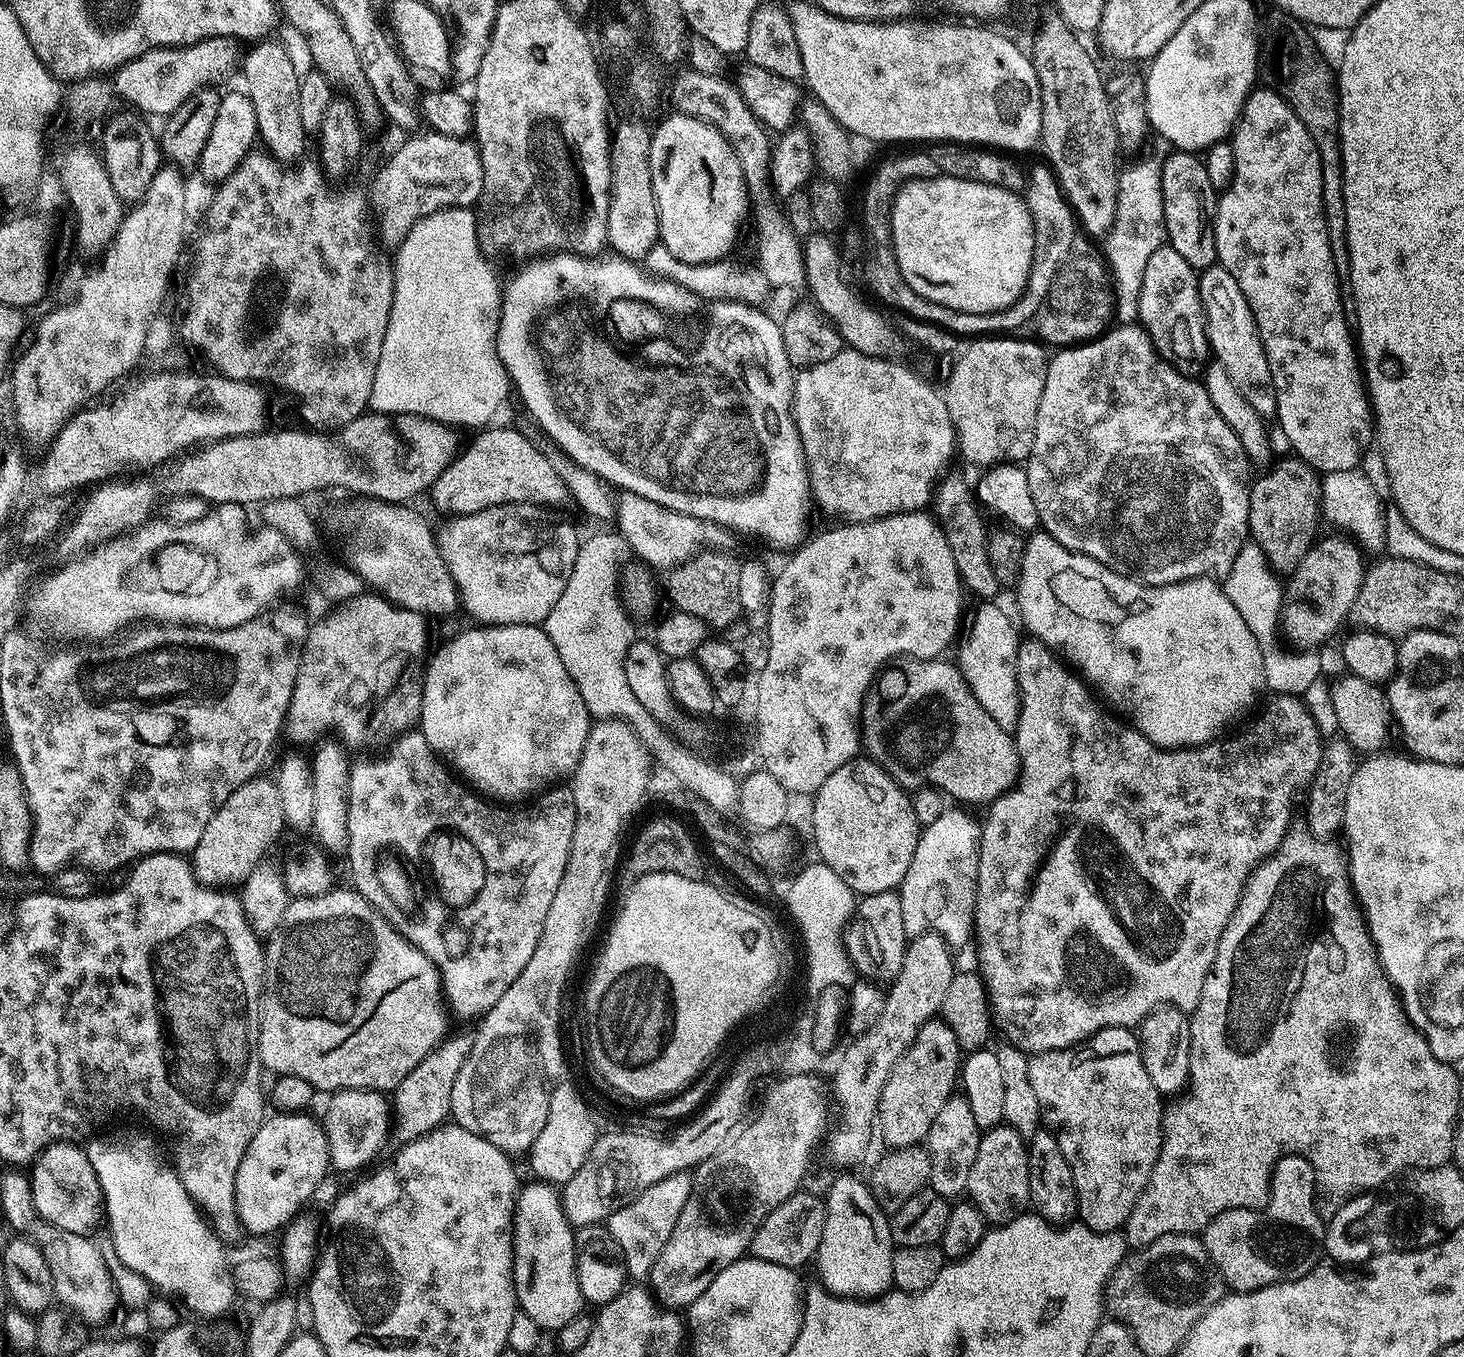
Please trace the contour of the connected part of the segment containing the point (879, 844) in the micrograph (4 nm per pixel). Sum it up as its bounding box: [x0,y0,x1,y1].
[811,758,922,897]

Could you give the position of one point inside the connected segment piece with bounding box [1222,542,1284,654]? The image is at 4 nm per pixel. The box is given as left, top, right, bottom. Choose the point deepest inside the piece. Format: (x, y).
(1257, 592)

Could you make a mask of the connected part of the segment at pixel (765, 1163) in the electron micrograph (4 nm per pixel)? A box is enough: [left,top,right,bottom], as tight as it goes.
[650,1075,830,1310]

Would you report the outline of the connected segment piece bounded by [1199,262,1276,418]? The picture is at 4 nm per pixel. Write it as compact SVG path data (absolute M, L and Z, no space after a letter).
M1219 262L1203 269L1199 277L1204 325L1211 355L1218 362L1222 362L1223 368L1230 373L1230 378L1234 378L1234 386L1238 386L1242 398L1246 398L1246 402L1250 402L1250 406L1254 406L1260 416L1275 417L1276 391L1274 378L1270 378L1270 362L1266 362L1266 350L1262 346L1254 314L1246 298L1242 298L1238 282L1234 282L1234 277Z

